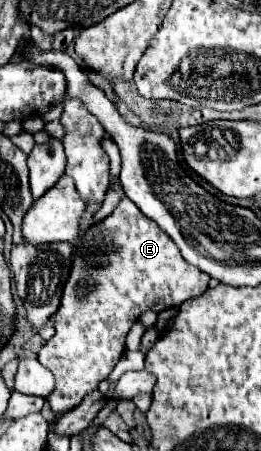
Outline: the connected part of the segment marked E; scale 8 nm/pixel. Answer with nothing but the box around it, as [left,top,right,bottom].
[39,197,211,415]

